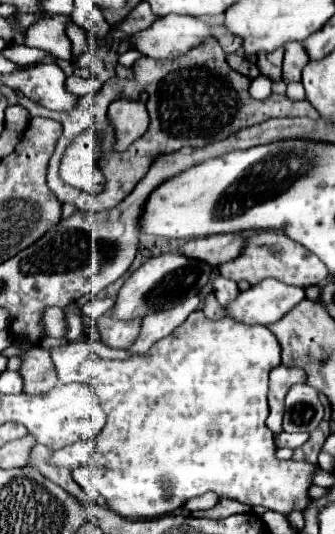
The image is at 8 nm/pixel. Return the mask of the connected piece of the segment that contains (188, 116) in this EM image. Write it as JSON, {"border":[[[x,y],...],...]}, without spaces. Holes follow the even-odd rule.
{"border":[[[207,37],[205,41],[201,41],[201,45],[189,49],[189,53],[185,53],[177,59],[171,59],[171,61],[169,59],[155,61],[149,57],[139,57],[131,69],[135,71],[135,79],[121,81],[121,79],[113,77],[107,83],[103,83],[103,87],[97,93],[79,97],[77,105],[65,113],[49,111],[25,97],[23,93],[19,93],[19,103],[30,112],[32,117],[36,115],[49,117],[49,119],[55,119],[63,125],[63,133],[57,141],[55,153],[49,159],[47,185],[59,197],[59,201],[69,201],[79,211],[107,211],[107,209],[115,207],[143,179],[143,175],[149,171],[149,163],[151,163],[153,155],[157,155],[157,153],[173,153],[185,145],[201,147],[207,143],[215,143],[215,141],[227,139],[229,135],[233,135],[235,131],[239,131],[247,125],[251,127],[251,125],[263,123],[273,117],[309,117],[313,121],[319,119],[319,113],[311,107],[309,101],[295,103],[287,97],[275,95],[275,93],[269,95],[265,101],[255,101],[247,91],[251,81],[227,65],[225,53],[215,37]],[[117,83],[121,83],[121,97],[127,97],[127,99],[137,99],[143,89],[149,93],[147,111],[151,117],[151,125],[149,125],[147,133],[143,137],[139,137],[123,153],[115,151],[111,123],[107,121],[107,107],[111,101],[115,101],[119,97],[119,93],[115,91]],[[91,127],[97,127],[103,131],[103,157],[99,161],[99,165],[107,177],[107,183],[105,183],[105,189],[101,195],[89,195],[85,191],[79,191],[71,185],[65,185],[59,177],[59,159],[63,157],[63,151],[73,141],[73,137],[77,137],[79,133],[83,133],[85,129],[91,129]]]}

